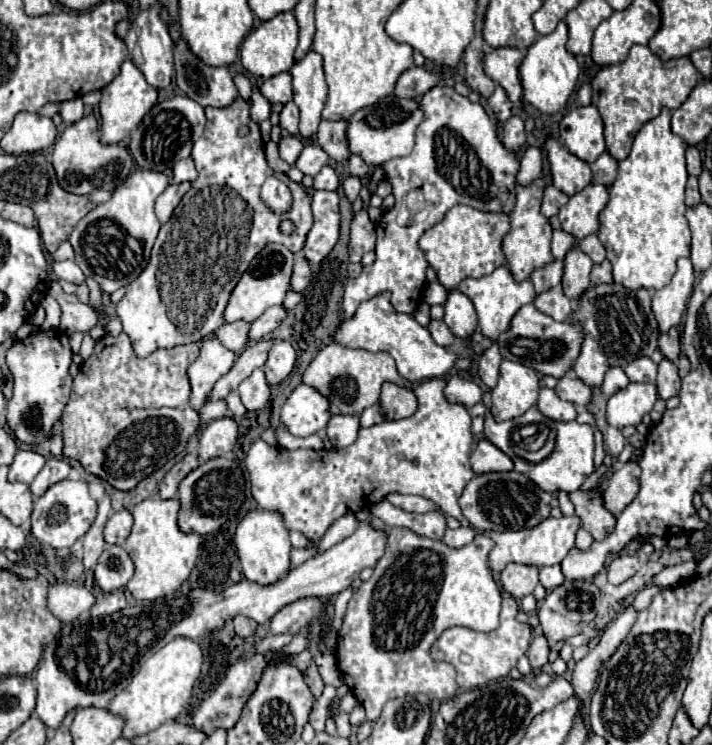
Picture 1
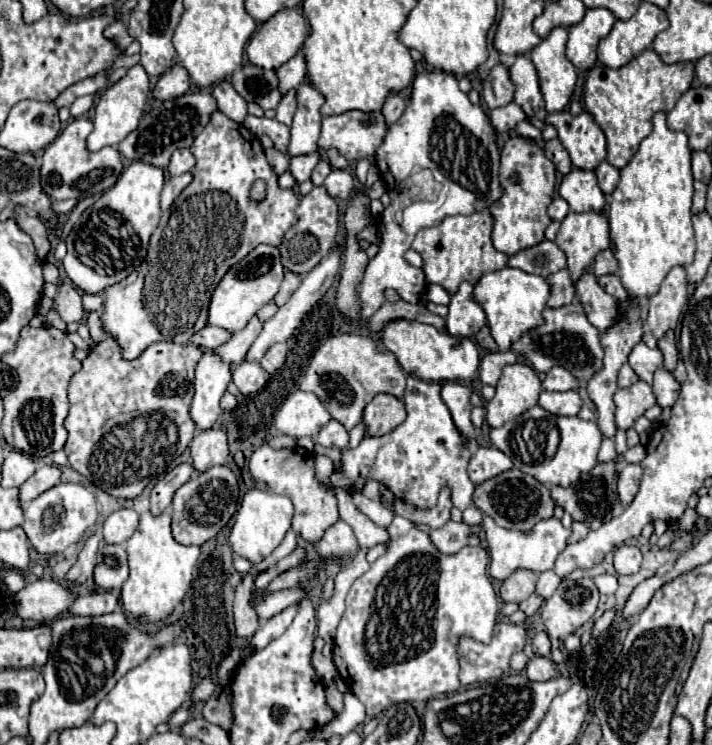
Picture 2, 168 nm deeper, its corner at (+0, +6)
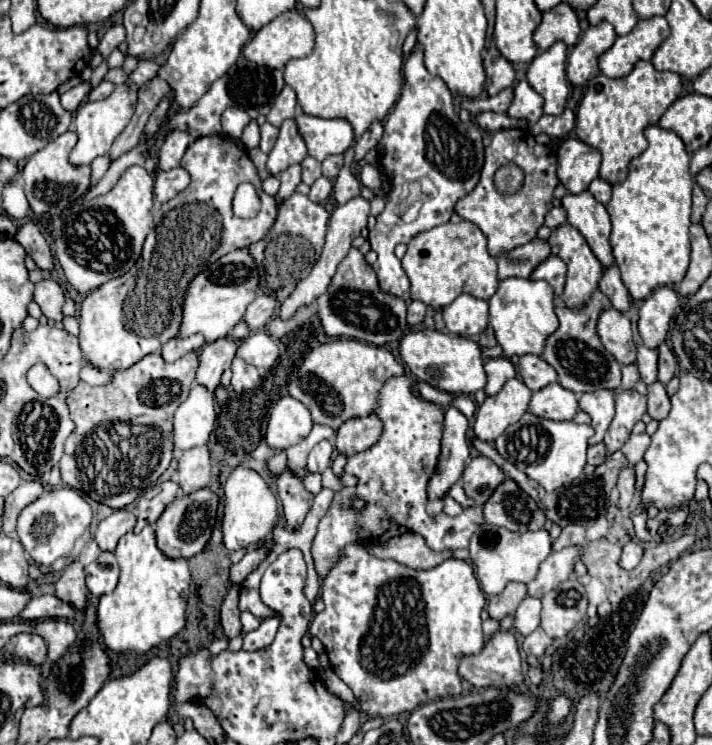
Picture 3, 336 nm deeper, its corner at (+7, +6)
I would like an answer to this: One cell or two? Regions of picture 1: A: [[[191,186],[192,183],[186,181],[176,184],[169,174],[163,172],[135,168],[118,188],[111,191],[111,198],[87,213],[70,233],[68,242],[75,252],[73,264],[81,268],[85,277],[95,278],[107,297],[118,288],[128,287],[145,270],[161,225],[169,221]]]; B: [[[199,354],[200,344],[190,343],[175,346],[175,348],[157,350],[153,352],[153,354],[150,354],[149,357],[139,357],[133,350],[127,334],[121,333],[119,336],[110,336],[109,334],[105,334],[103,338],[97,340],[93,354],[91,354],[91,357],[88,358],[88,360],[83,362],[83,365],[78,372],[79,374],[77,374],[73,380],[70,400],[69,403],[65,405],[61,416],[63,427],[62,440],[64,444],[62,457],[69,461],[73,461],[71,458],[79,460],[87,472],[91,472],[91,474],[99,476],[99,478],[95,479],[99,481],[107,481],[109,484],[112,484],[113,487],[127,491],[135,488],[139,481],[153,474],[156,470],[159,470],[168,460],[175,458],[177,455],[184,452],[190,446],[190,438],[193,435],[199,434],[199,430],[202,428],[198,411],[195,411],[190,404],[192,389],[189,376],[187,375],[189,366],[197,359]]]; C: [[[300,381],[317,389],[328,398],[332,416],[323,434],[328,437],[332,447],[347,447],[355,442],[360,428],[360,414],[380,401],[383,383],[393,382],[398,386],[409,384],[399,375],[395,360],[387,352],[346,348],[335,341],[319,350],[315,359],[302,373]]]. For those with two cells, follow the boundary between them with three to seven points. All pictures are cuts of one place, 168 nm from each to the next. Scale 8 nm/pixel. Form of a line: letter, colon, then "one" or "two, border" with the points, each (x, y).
A: two, border (171, 180), (153, 204), (154, 214), (161, 224)
B: one
C: two, border (332, 415), (336, 413), (357, 413), (359, 415)

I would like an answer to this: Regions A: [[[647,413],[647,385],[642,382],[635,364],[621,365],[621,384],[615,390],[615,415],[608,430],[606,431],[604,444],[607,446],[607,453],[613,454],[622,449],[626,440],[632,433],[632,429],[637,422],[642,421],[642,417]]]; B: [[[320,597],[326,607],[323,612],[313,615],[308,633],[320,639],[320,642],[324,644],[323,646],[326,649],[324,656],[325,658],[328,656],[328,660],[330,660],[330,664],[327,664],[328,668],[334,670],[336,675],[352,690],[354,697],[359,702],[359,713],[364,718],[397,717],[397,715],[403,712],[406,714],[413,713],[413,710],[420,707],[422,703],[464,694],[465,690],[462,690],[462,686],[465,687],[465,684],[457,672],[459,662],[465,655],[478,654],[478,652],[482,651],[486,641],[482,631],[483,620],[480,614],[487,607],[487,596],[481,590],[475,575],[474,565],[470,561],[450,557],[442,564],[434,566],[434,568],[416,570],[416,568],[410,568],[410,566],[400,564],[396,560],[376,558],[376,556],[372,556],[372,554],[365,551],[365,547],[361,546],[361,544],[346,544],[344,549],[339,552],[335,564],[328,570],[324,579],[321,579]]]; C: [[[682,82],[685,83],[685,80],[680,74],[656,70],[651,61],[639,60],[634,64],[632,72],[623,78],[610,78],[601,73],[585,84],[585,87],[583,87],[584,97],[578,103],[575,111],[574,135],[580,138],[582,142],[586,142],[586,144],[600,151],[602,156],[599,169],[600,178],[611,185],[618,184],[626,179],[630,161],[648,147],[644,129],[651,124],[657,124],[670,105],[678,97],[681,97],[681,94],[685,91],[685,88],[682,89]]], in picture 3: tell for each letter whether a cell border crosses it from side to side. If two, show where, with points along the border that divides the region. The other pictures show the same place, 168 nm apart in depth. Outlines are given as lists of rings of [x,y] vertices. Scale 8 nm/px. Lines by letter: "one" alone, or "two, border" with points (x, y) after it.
A: two, border (618, 390), (635, 389), (646, 395)
B: one
C: one

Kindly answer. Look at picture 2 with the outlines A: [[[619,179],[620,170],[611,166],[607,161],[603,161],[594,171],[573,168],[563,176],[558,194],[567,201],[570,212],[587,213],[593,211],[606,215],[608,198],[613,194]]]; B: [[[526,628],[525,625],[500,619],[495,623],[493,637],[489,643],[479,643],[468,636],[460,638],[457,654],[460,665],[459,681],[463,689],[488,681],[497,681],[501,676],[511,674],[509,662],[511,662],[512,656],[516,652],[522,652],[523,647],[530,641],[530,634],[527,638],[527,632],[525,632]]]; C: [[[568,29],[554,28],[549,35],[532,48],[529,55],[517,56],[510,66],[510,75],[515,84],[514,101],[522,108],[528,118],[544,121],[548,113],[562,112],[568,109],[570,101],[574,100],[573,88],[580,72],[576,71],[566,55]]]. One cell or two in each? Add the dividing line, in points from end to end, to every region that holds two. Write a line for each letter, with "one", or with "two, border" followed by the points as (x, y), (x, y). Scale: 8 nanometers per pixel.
A: two, border (594, 171), (598, 187), (607, 199)
B: one
C: two, border (529, 55), (530, 62), (535, 68), (538, 77), (543, 107), (547, 113)

